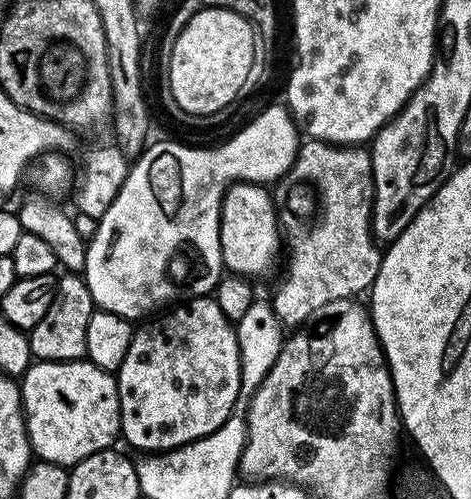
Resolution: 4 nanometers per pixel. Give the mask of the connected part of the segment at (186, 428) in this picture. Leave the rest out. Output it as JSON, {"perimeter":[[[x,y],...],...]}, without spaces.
{"perimeter":[[[214,296],[192,297],[182,303],[176,304],[174,307],[168,308],[164,313],[167,313],[164,317],[156,316],[154,319],[140,324],[143,326],[140,329],[138,326],[132,332],[129,351],[125,351],[125,359],[117,370],[121,437],[124,442],[127,440],[133,448],[140,449],[138,452],[143,455],[165,453],[168,449],[176,449],[182,445],[192,444],[197,439],[201,439],[205,435],[217,431],[217,427],[221,427],[225,423],[225,419],[229,419],[231,414],[235,412],[235,400],[241,395],[239,384],[243,376],[241,375],[241,359],[239,358],[239,348],[237,347],[235,326],[229,319],[225,319],[221,307],[217,307]]]}

